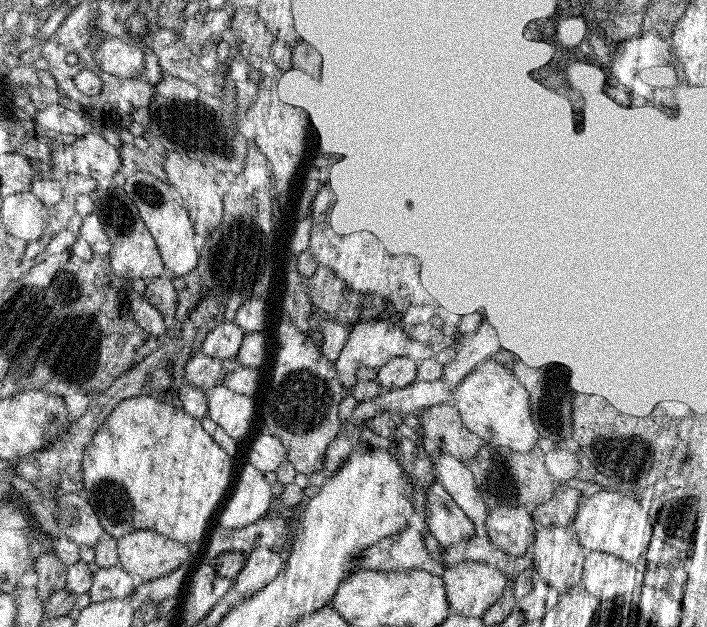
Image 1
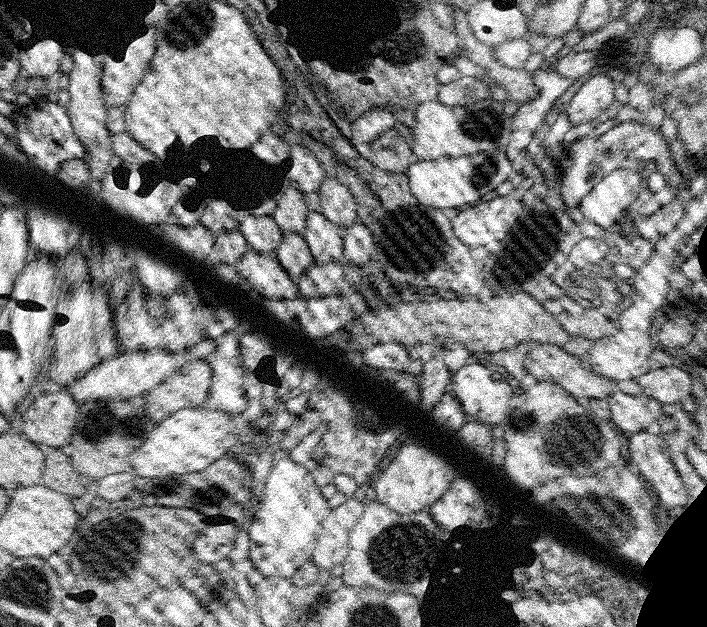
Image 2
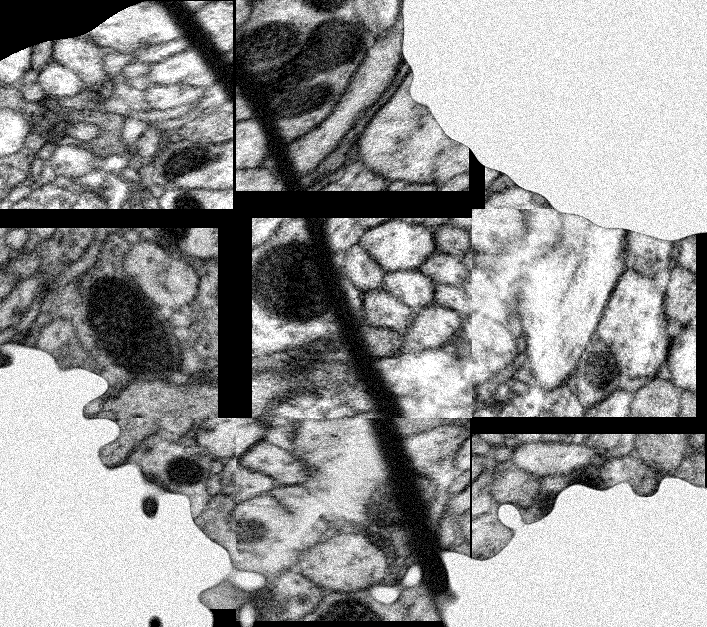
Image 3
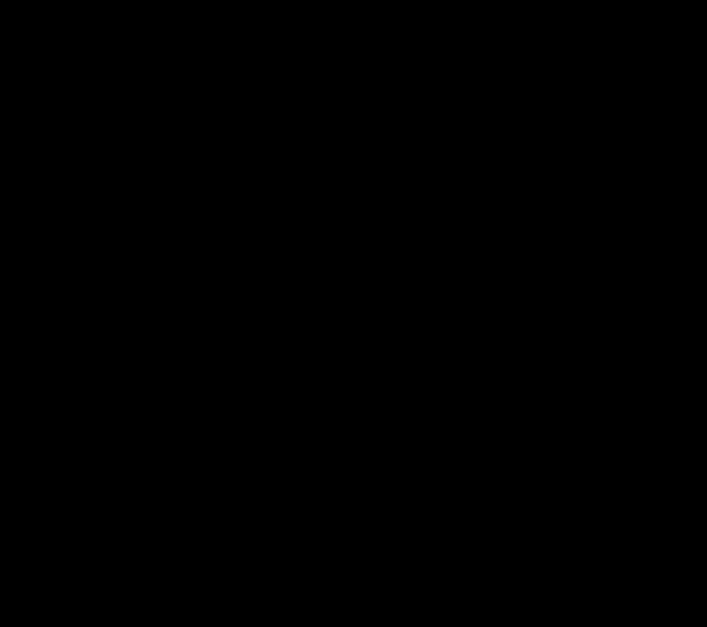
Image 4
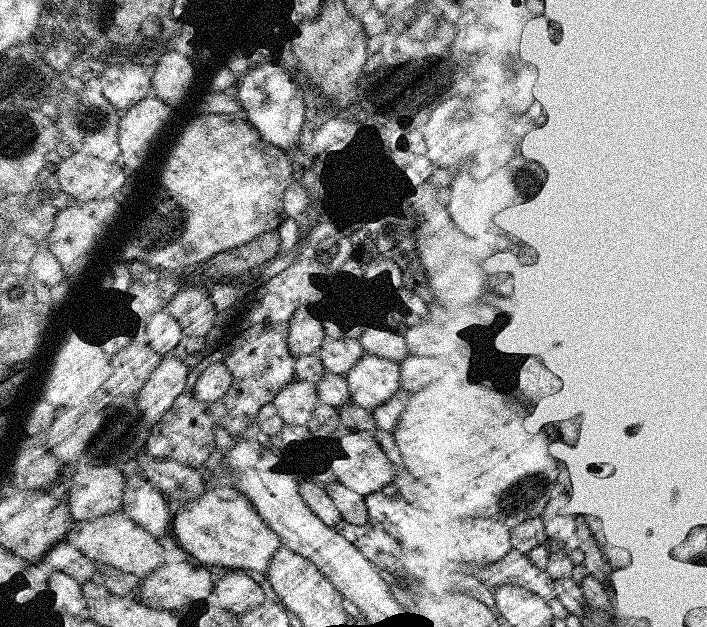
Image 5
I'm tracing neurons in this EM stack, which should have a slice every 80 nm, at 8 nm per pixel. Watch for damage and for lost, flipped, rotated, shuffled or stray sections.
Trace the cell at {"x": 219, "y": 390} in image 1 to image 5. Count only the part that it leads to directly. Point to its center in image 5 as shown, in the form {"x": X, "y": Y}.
{"x": 375, "y": 378}

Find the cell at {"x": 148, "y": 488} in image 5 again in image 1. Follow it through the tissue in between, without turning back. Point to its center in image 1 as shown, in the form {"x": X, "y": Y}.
{"x": 449, "y": 522}

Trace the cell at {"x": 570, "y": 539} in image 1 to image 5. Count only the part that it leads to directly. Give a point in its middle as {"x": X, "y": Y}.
{"x": 26, "y": 523}

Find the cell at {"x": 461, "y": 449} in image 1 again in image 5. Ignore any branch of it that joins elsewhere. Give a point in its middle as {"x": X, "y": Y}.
{"x": 131, "y": 369}

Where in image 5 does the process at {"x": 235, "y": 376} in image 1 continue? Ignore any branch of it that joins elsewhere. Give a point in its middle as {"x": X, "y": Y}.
{"x": 379, "y": 341}

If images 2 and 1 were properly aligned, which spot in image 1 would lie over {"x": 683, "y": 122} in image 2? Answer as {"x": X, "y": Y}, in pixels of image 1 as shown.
{"x": 41, "y": 26}

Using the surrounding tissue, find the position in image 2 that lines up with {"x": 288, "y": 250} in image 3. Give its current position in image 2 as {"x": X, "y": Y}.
{"x": 403, "y": 213}

